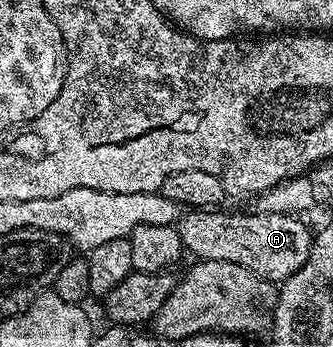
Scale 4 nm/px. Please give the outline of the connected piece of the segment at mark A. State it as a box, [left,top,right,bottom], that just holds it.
[177,209,313,285]

